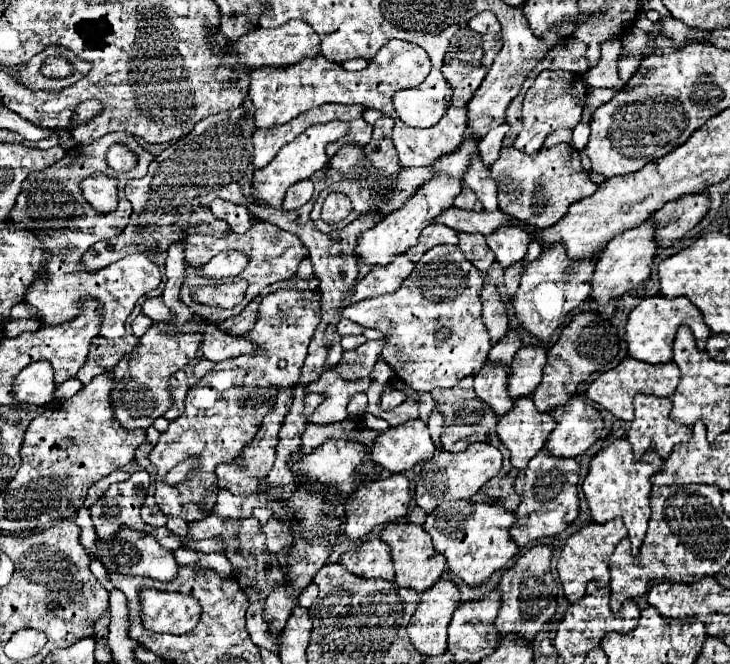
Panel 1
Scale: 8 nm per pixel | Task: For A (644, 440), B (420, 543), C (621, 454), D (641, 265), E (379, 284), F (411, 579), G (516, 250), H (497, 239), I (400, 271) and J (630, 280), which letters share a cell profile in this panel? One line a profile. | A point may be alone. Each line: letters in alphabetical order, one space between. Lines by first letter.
A
B F
C
D J
E I
G H

